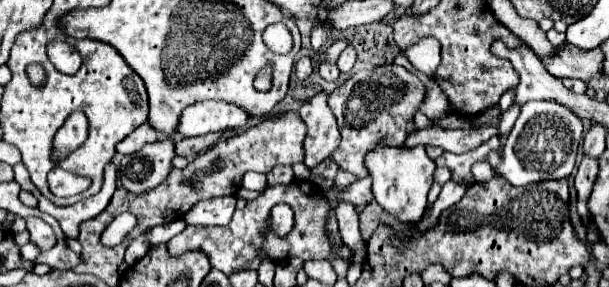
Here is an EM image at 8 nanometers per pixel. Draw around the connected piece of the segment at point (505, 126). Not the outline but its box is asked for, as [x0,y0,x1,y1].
[500,104,520,134]

